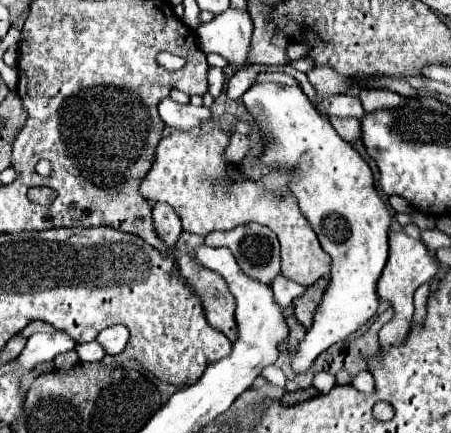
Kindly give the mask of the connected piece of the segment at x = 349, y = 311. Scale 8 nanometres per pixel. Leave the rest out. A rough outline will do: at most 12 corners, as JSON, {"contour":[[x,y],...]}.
{"contour":[[299,86],[241,96],[259,162],[333,258],[307,372],[377,312],[391,216],[369,164]]}

